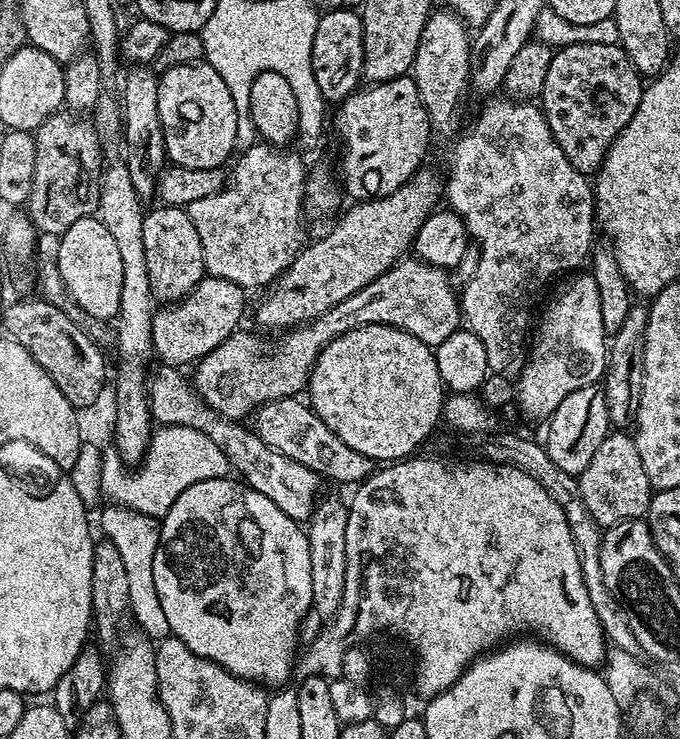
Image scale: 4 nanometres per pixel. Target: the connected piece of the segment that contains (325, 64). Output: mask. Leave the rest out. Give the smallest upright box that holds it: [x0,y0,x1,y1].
[312,7,364,102]

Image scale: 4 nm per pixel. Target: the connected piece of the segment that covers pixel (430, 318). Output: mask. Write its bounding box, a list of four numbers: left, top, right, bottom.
[321,259,462,350]

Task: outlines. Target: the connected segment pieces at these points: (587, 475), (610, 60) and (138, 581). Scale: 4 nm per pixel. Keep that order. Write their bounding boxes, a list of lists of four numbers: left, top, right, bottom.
[[577,431,654,528],[542,44,645,174],[100,505,171,642]]

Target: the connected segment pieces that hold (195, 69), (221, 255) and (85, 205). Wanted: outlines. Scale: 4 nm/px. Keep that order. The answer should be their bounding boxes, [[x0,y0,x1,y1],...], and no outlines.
[[158,62,238,170],[186,150,306,290],[26,110,102,233]]

